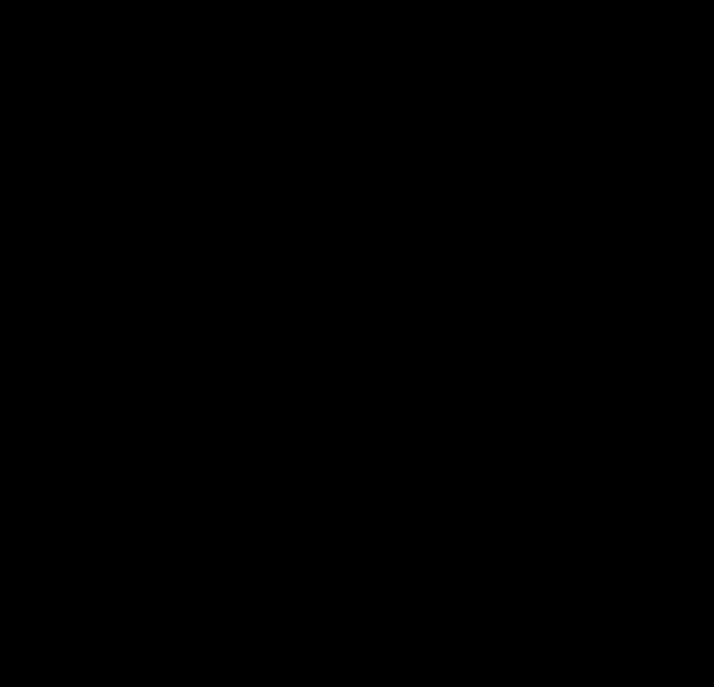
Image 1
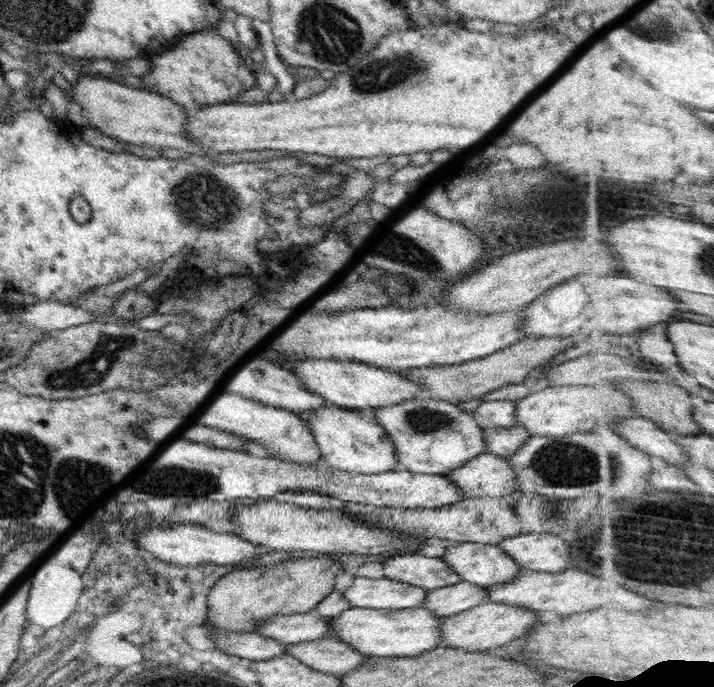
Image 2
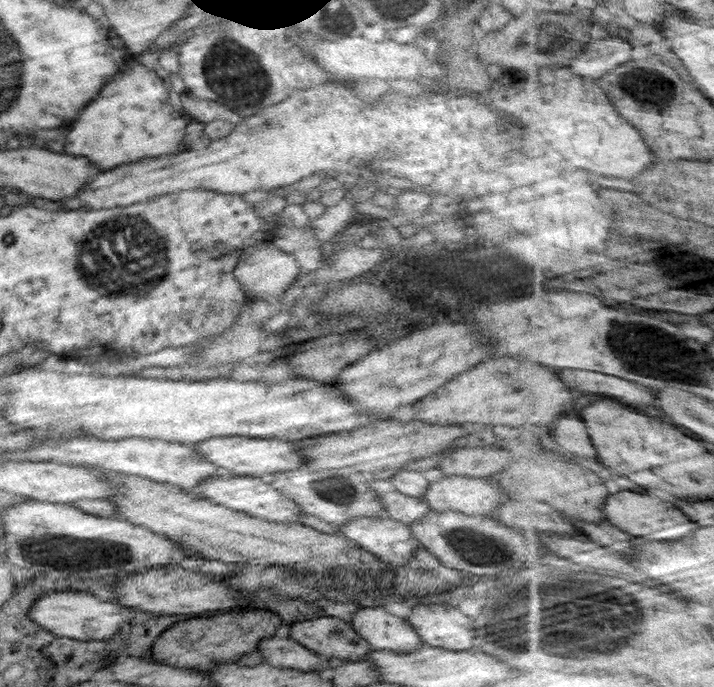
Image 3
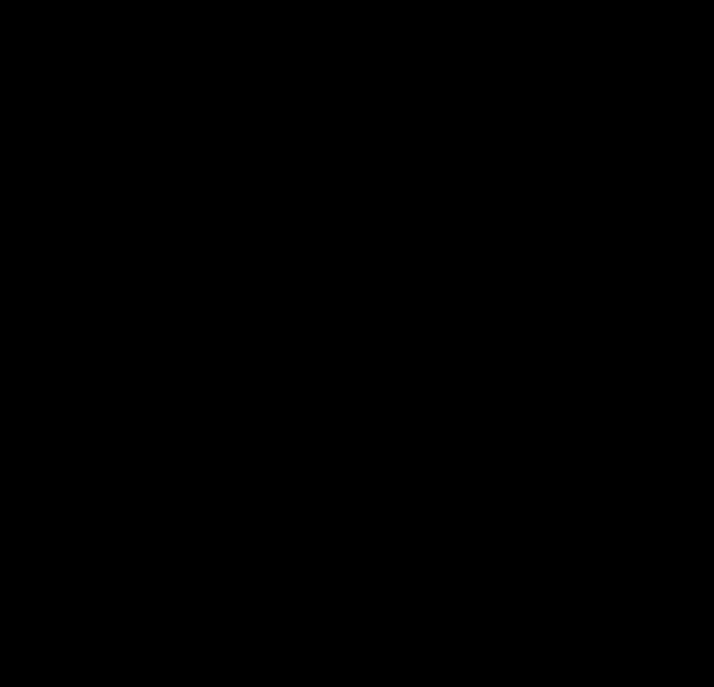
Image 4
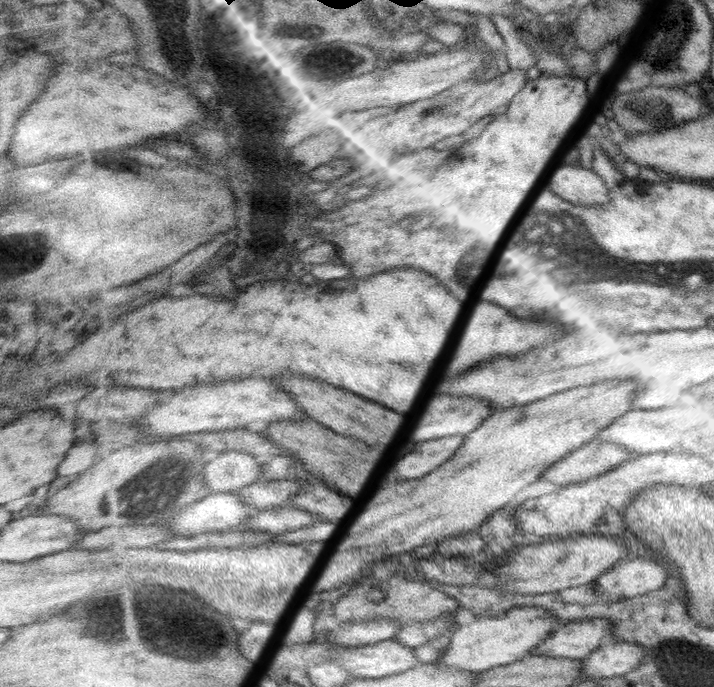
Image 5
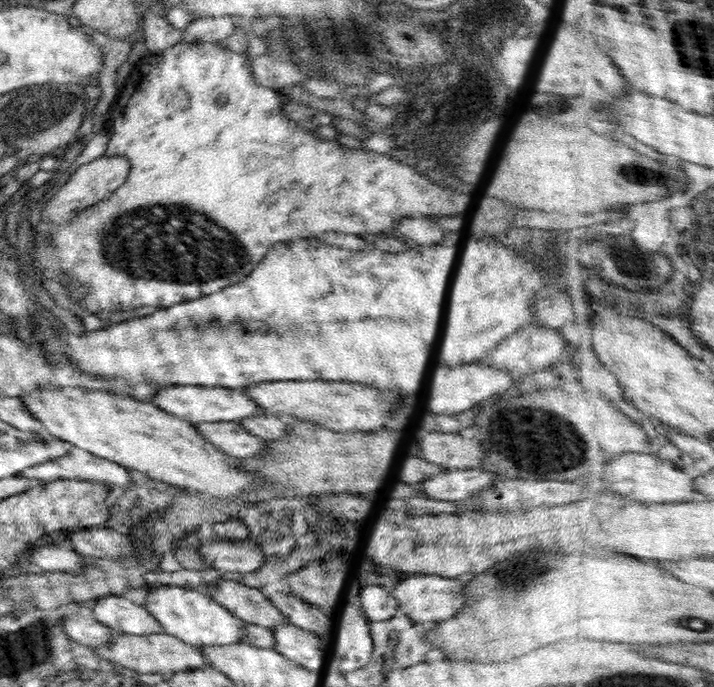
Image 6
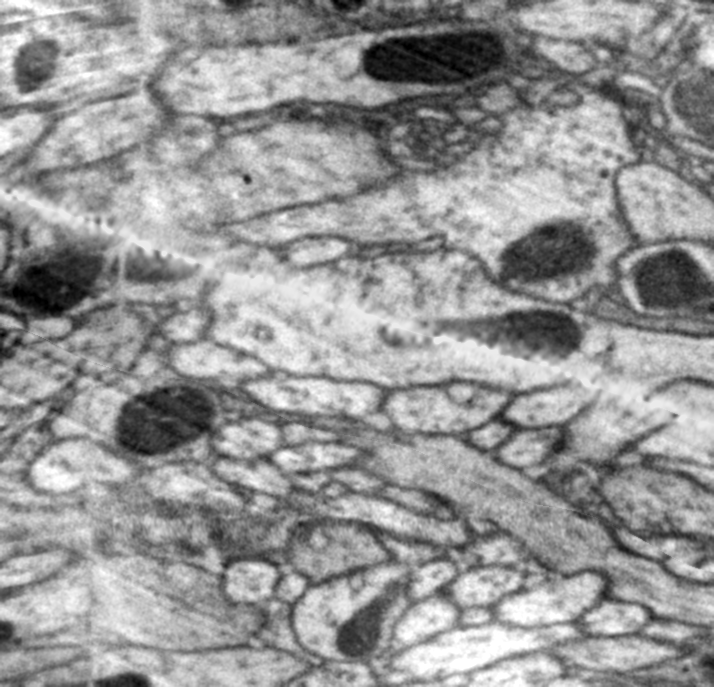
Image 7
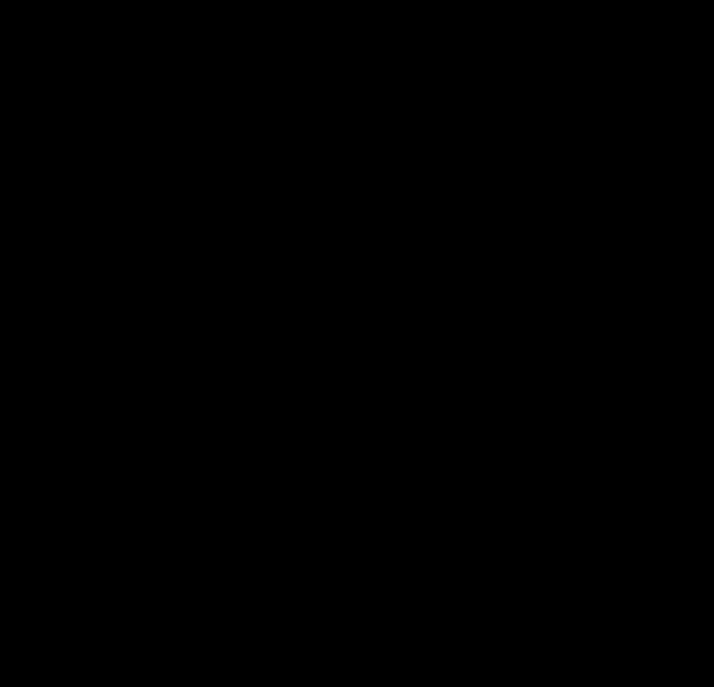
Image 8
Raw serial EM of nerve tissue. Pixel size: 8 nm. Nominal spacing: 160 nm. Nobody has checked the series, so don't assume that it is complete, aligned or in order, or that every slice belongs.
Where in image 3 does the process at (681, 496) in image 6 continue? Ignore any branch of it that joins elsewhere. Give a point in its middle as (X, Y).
(639, 513)

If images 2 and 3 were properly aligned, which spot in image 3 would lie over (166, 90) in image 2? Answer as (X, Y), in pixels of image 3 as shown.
(102, 149)

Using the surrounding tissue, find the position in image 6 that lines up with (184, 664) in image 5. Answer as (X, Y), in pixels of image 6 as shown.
(536, 604)

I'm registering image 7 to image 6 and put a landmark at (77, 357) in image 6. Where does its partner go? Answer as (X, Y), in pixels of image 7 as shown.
(653, 359)

